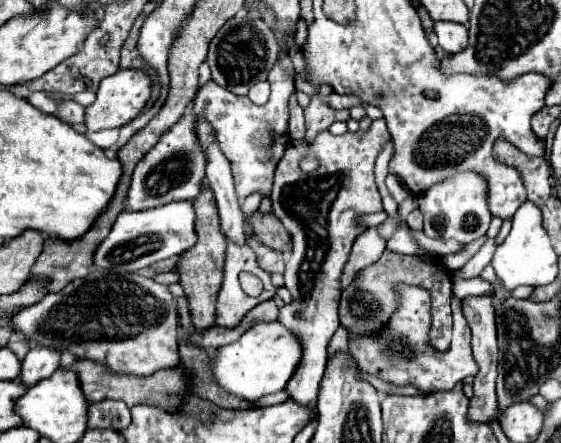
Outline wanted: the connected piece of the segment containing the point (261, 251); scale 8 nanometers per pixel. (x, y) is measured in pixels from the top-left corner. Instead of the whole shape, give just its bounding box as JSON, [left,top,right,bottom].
[247,238,285,272]

